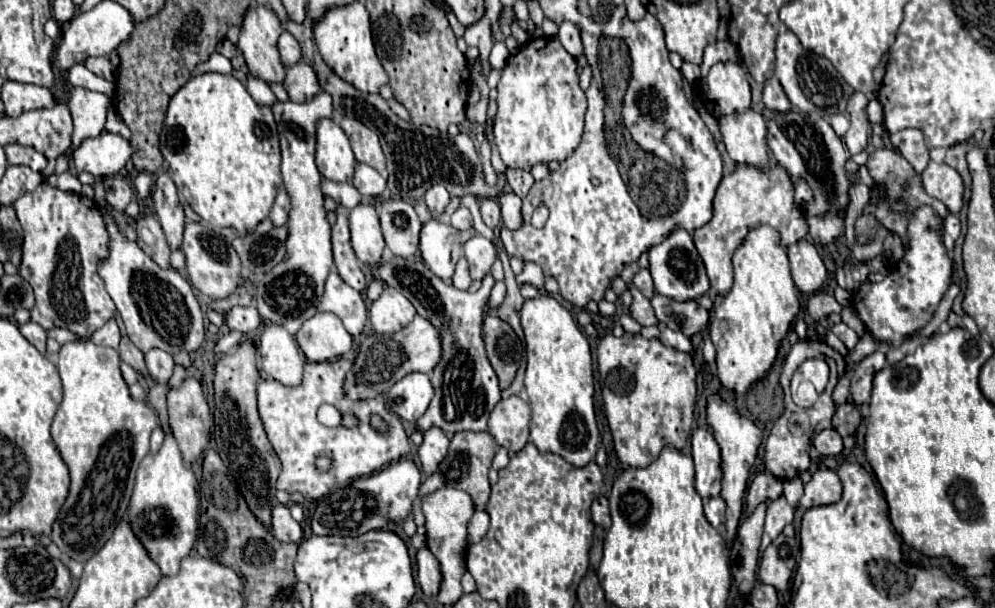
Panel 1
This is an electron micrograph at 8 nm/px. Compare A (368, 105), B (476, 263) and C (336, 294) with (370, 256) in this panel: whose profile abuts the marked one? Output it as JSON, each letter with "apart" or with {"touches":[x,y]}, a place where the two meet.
{"A":"apart","B":"apart","C":"apart"}

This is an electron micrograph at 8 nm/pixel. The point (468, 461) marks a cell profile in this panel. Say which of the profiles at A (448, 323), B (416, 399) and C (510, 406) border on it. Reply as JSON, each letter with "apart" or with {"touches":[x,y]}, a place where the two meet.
{"A":{"touches":[468,430]},"B":"apart","C":{"touches":[493,437]}}

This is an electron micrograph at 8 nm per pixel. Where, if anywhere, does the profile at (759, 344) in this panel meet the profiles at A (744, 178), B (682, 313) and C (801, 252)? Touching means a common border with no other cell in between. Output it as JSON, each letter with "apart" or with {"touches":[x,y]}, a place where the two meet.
{"A":{"touches":[740,244]},"B":{"touches":[708,320]},"C":{"touches":[790,272]}}

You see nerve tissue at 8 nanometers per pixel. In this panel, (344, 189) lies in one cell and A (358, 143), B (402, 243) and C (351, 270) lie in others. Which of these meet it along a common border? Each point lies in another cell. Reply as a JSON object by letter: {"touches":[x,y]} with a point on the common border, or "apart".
{"A":"apart","B":"apart","C":{"touches":[344,206]}}

